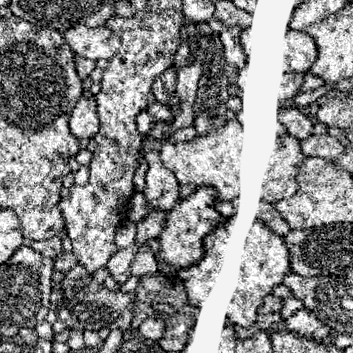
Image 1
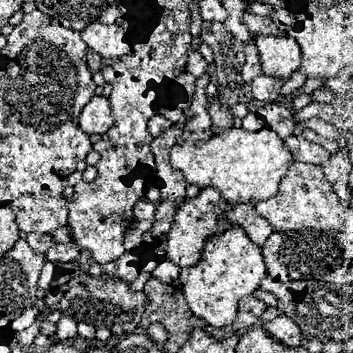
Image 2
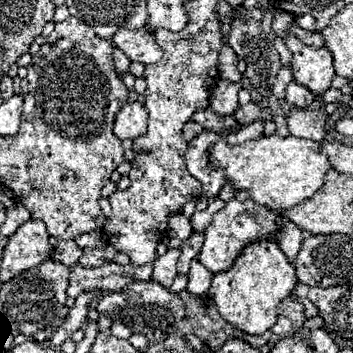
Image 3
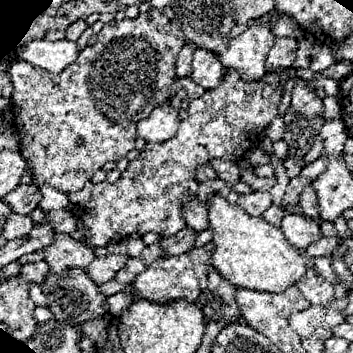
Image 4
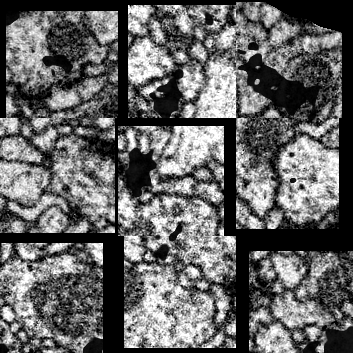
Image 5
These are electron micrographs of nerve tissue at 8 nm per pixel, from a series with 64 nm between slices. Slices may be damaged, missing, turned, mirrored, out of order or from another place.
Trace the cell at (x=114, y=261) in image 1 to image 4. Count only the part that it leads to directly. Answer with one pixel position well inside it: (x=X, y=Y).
(x=103, y=270)

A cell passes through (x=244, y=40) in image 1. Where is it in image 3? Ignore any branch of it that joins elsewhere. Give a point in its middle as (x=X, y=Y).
(x=313, y=67)

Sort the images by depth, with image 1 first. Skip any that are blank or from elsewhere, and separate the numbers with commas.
1, 2, 3, 4, 5

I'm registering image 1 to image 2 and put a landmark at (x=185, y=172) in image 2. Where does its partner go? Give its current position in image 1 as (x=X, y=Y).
(x=179, y=169)

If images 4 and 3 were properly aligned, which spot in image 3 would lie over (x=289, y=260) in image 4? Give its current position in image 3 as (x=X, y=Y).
(x=315, y=156)

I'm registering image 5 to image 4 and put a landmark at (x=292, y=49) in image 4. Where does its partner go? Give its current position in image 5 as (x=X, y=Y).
(x=7, y=140)

